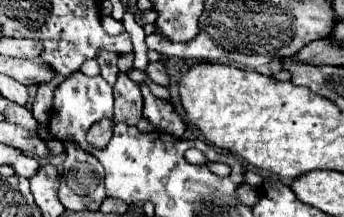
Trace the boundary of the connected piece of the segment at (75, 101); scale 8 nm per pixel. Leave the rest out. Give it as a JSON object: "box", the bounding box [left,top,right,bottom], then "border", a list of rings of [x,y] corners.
{"box":[50,72,114,150],"border":[[[82,72],[70,74],[68,78],[64,78],[64,82],[54,92],[54,112],[50,118],[50,134],[56,140],[64,140],[64,138],[74,140],[84,150],[88,150],[90,144],[86,142],[86,132],[90,130],[90,126],[102,118],[108,118],[114,122],[112,104],[114,104],[112,88],[102,76],[90,78],[90,76],[84,76]]]}

